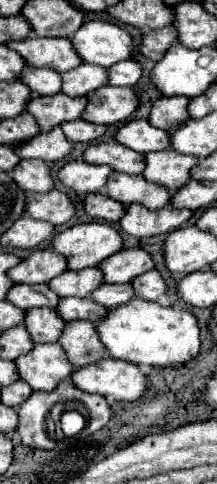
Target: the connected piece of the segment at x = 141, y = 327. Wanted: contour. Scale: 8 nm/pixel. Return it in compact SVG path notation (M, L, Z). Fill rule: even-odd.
M134 298L124 306L108 310L108 316L98 322L98 334L112 358L134 362L146 368L186 364L200 352L200 328L190 310L160 306L158 302L144 298Z

